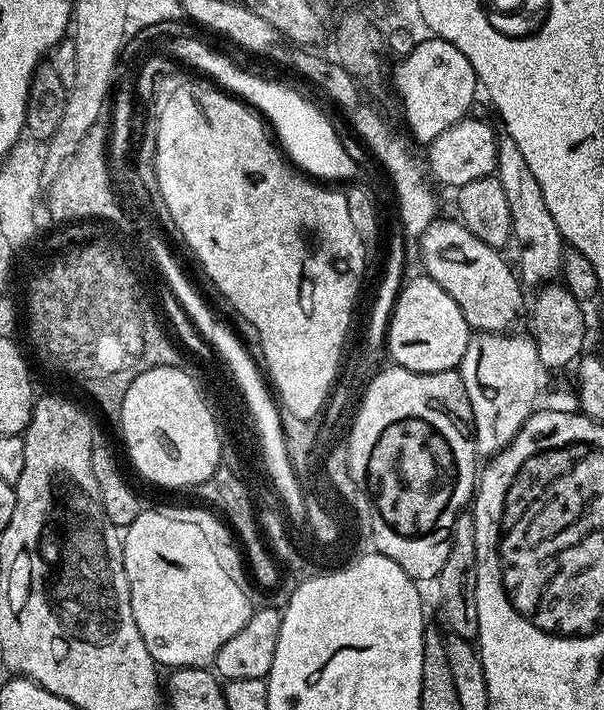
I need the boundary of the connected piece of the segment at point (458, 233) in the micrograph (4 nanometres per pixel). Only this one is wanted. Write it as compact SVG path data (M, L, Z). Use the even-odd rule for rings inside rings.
M437 218L420 236L419 259L424 264L423 271L462 310L469 329L476 332L508 332L511 324L520 316L524 296L520 293L521 281L513 265L500 257L501 253L482 242L459 219Z

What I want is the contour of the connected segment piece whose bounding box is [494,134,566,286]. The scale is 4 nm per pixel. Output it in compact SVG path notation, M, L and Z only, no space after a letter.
M504 134L496 142L496 171L494 175L502 182L502 190L506 194L506 202L510 202L510 218L512 219L512 240L520 249L516 252L515 267L518 276L525 285L544 286L555 281L564 264L566 245L564 235L558 230L558 222L554 222L554 214L546 207L546 198L542 198L542 186L538 186L538 178L530 171L526 158L522 158L522 150L518 150L518 142Z

